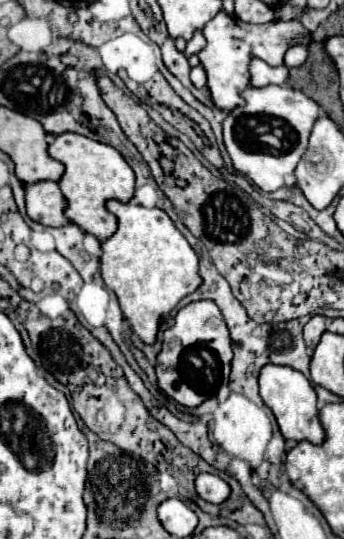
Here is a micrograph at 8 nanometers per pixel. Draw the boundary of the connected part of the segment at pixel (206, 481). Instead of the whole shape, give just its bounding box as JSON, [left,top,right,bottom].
[195,474,231,504]

